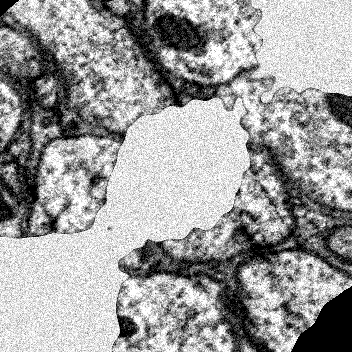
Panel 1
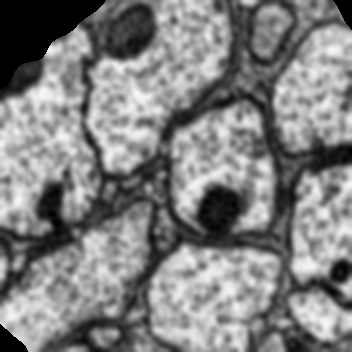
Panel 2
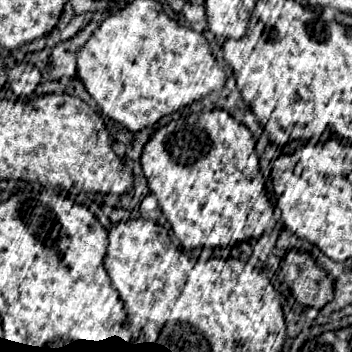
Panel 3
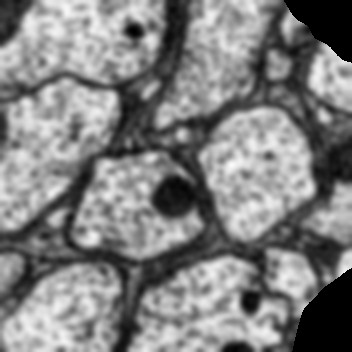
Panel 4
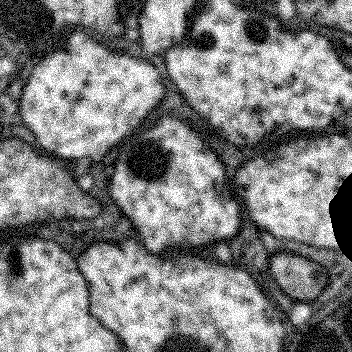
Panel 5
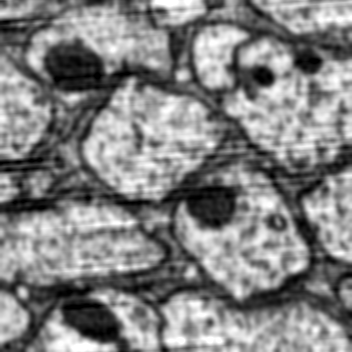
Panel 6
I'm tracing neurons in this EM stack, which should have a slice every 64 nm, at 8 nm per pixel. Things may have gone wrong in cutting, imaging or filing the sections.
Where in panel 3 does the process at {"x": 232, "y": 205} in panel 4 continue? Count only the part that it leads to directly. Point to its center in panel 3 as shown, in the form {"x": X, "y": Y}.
{"x": 140, "y": 65}

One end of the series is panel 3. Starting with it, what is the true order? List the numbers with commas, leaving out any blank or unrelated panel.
3, 6, 1, 2, 5, 4

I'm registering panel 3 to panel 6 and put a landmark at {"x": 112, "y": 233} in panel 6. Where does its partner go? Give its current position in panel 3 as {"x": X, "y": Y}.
{"x": 81, "y": 143}

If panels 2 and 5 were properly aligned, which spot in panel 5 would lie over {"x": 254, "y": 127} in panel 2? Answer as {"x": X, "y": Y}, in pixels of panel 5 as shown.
{"x": 229, "y": 209}

